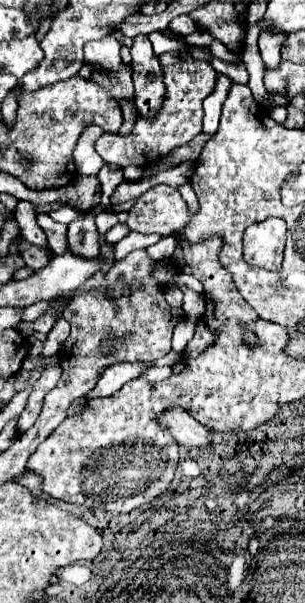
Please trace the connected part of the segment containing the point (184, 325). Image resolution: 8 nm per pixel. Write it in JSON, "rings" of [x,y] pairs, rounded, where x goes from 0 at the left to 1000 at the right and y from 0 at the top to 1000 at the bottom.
{"rings":[[[603,527],[590,532],[567,549],[564,580],[580,585],[600,585],[610,572],[630,562],[643,547],[643,534]]]}

